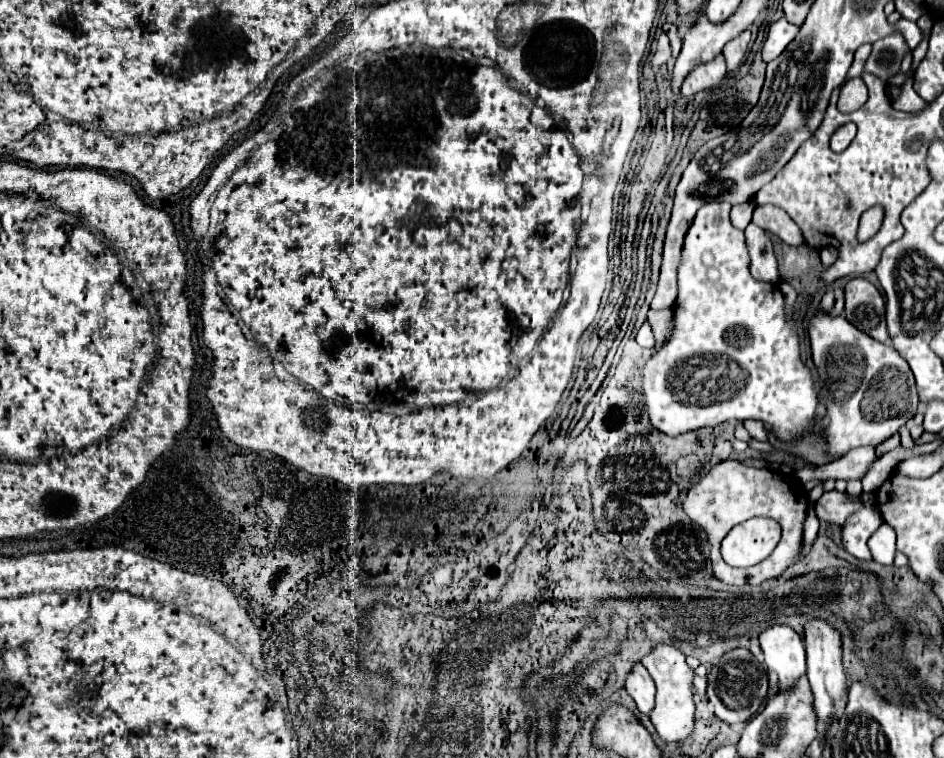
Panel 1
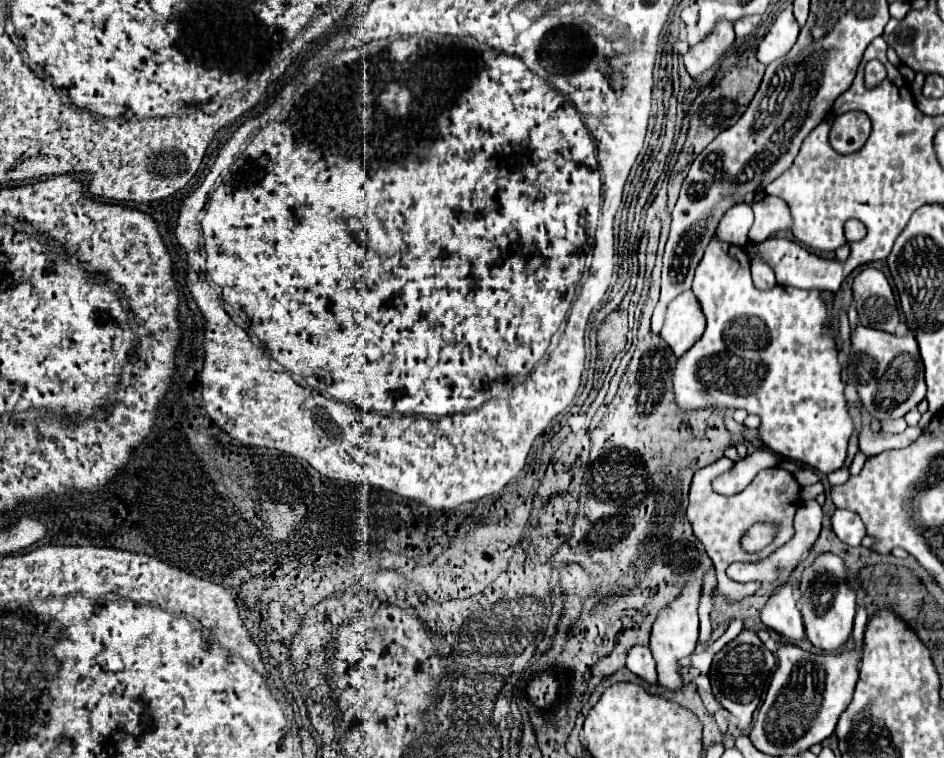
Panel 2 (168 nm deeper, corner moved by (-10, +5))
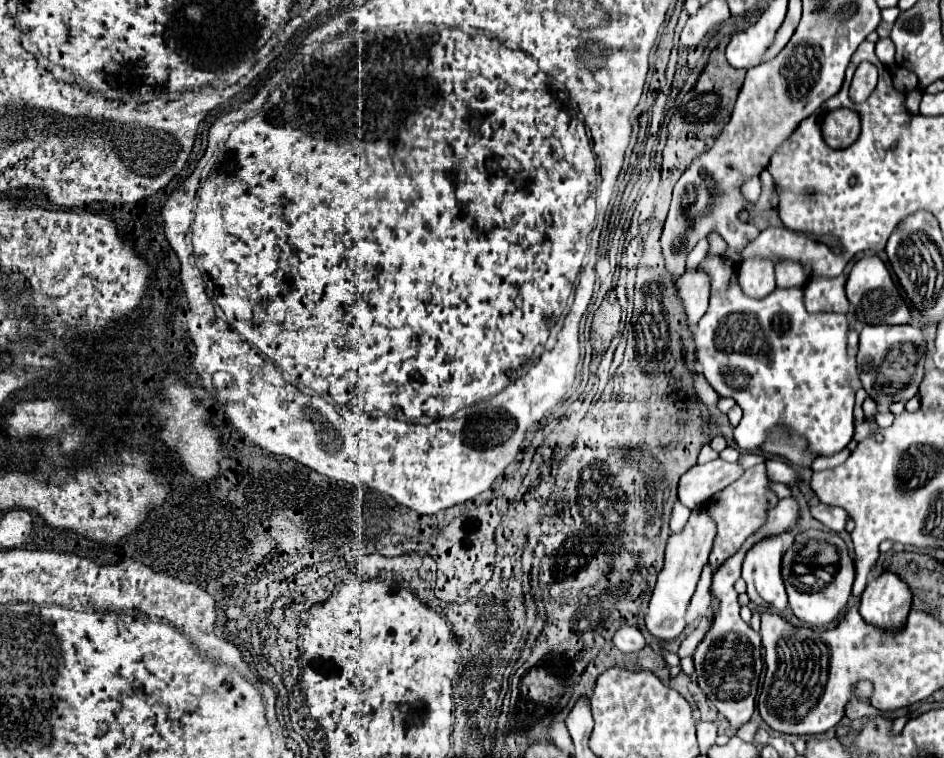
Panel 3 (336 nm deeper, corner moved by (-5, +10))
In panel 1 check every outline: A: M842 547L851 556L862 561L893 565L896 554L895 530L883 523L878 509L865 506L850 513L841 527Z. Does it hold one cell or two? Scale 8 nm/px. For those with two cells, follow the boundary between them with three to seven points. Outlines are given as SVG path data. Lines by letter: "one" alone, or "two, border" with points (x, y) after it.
A: two, border (882, 522), (866, 541), (872, 559)

